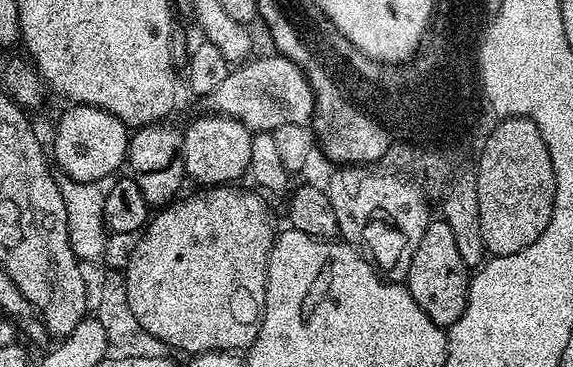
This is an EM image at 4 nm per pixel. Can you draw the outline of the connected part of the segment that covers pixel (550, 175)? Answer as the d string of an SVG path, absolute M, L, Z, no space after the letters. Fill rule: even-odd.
M511 115L500 121L494 130L487 132L482 145L482 154L478 157L478 173L476 172L476 195L480 203L480 235L486 244L487 254L495 257L516 255L516 251L524 251L524 247L532 247L540 235L544 235L544 227L552 219L554 196L556 195L556 179L552 159L548 155L548 147L536 123L527 117Z

